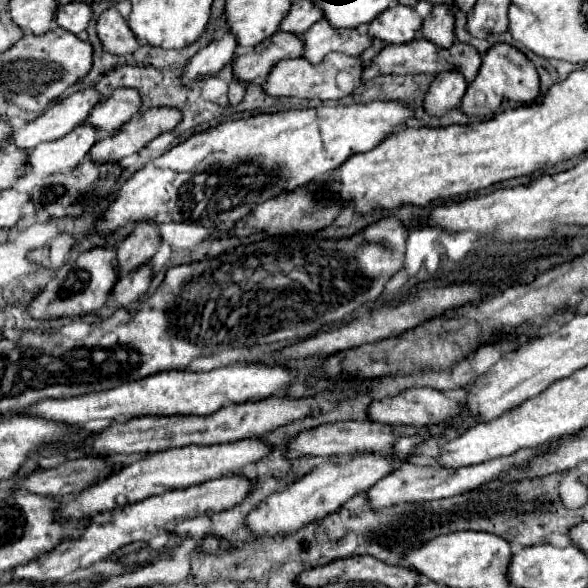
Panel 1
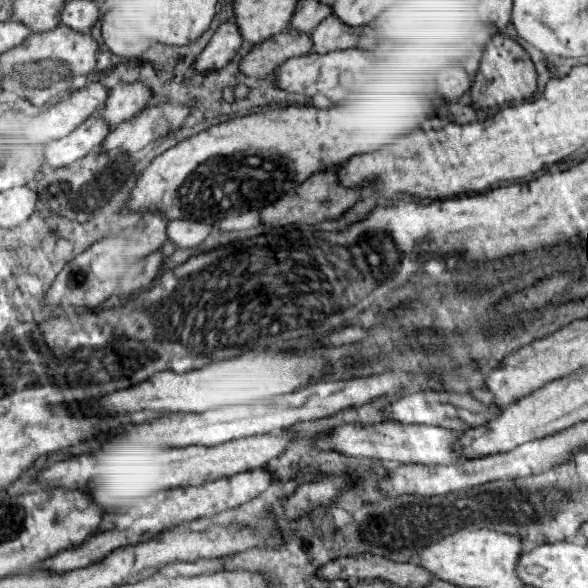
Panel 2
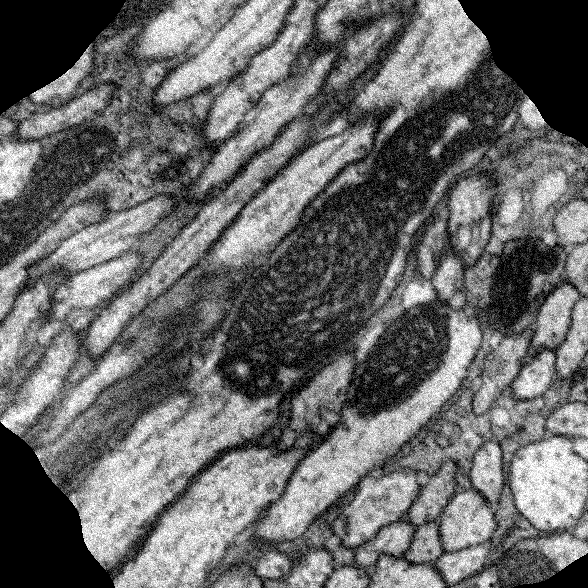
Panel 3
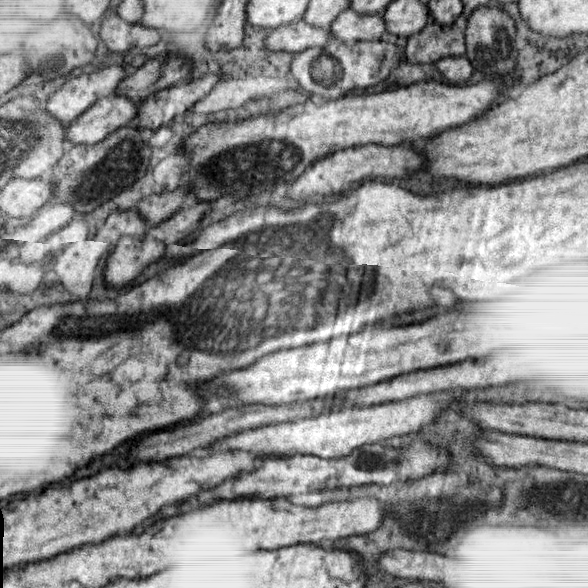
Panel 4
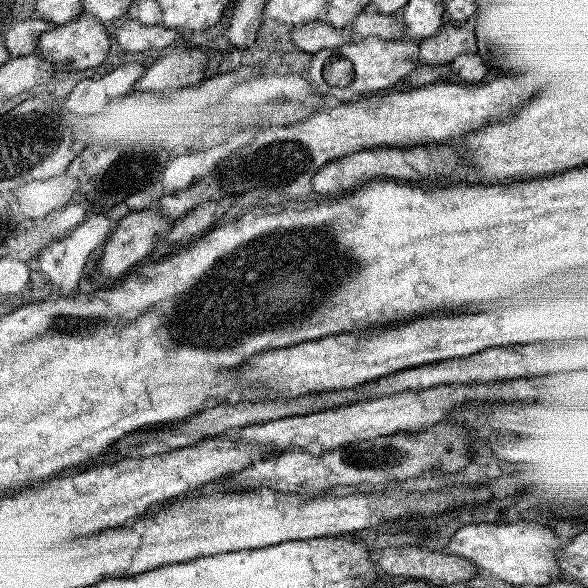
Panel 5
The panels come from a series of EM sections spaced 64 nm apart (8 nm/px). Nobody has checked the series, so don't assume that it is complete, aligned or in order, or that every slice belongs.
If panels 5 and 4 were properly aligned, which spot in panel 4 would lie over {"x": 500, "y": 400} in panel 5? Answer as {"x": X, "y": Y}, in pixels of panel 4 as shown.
{"x": 512, "y": 401}

